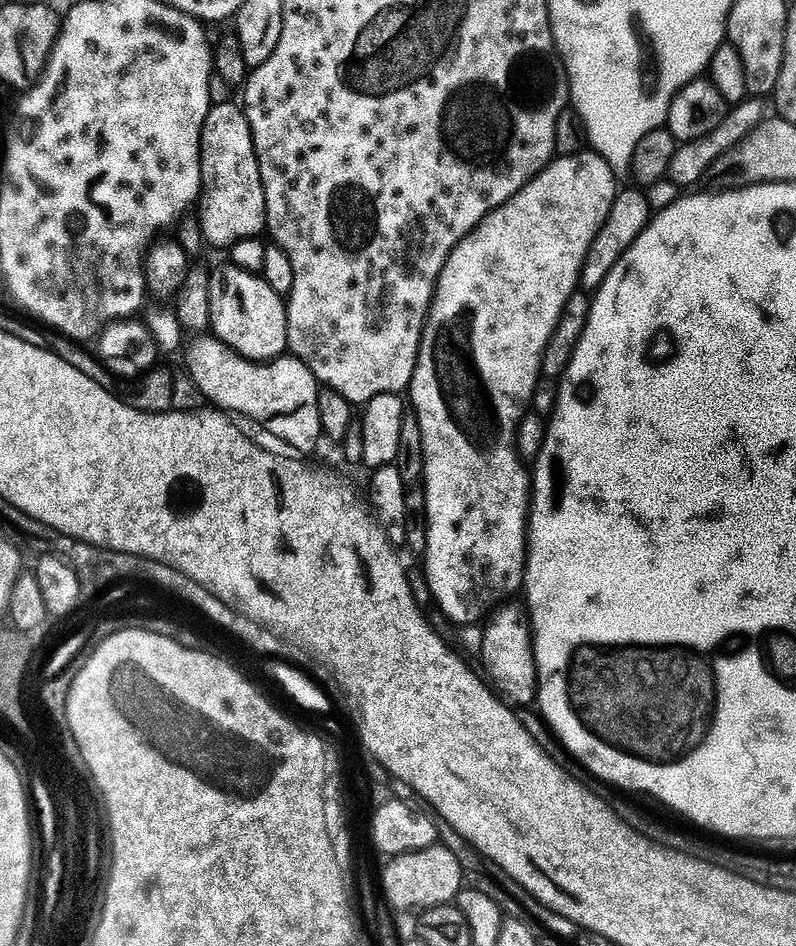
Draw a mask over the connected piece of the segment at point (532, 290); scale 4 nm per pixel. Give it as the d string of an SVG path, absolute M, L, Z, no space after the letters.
M585 150L578 153L577 156L560 156L553 159L552 163L536 175L522 191L514 194L514 198L510 198L510 202L506 202L501 208L494 209L465 240L458 242L458 246L446 262L439 283L436 284L436 297L432 300L432 309L428 313L428 324L424 327L424 338L420 343L420 357L412 379L410 404L422 426L422 442L424 443L422 497L424 496L424 504L428 507L428 524L426 523L428 545L423 554L422 563L424 563L425 570L428 571L426 585L431 592L434 604L437 604L454 623L458 624L457 626L475 625L477 622L483 621L493 609L507 601L504 600L507 596L512 596L516 591L524 588L524 574L528 558L530 472L529 469L527 472L520 465L520 460L516 457L516 427L519 426L524 411L527 408L529 410L533 403L536 384L542 377L544 351L562 318L564 307L567 306L568 299L581 287L581 276L588 252L591 251L596 236L606 223L611 207L614 206L618 193L616 183L618 183L616 173L597 152Z

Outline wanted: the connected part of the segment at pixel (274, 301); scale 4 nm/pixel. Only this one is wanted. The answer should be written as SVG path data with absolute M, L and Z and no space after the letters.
M235 266L211 273L210 312L215 339L233 348L247 360L267 362L283 357L288 346L288 309L285 297L279 296L263 275L247 272Z

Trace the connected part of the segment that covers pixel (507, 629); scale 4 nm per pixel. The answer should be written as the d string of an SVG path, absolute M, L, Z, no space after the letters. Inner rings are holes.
M501 607L487 621L487 624L489 624L488 626L486 624L483 629L484 645L481 646L479 655L482 659L484 658L484 668L488 671L489 677L487 676L487 679L490 681L491 687L509 705L535 705L538 700L538 681L536 678L536 649L532 625L523 607L520 607L521 609L508 607Z

